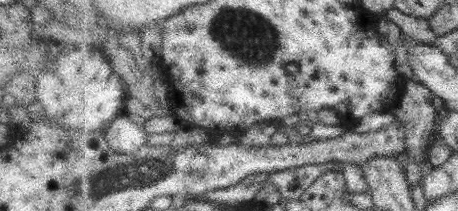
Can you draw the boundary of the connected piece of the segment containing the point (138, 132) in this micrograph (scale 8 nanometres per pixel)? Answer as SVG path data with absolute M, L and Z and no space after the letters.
M126 113L113 120L105 129L109 145L120 153L135 153L146 144L146 133L142 126L134 124Z

